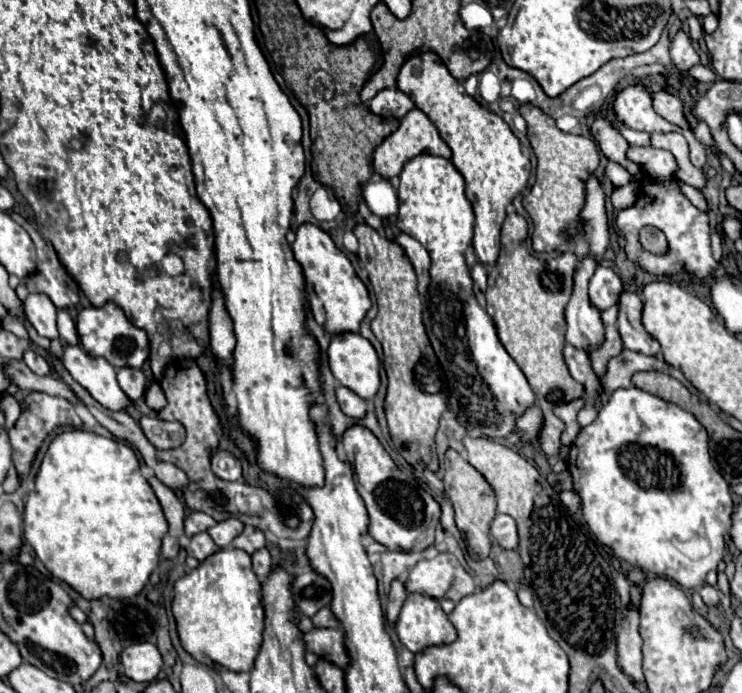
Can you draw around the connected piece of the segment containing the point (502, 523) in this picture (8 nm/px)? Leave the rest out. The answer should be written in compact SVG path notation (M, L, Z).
M496 515L492 525L490 525L490 535L504 549L516 549L518 547L516 521L510 515Z

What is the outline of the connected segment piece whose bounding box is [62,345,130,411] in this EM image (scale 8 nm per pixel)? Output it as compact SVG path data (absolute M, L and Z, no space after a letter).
M72 345L72 347L64 347L62 363L68 369L68 373L102 407L112 409L112 411L120 411L120 409L128 407L130 399L118 387L116 371L106 359L102 359L102 357L94 359L88 353L84 353L84 349L80 345Z

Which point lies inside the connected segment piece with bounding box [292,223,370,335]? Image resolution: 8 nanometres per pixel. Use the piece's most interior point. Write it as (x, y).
(339, 300)

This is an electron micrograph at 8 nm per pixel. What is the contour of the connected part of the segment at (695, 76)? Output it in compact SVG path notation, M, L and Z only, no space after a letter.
M696 65L696 67L692 67L692 69L686 71L686 77L692 79L692 81L700 81L700 83L712 83L716 79L716 73L710 67Z

